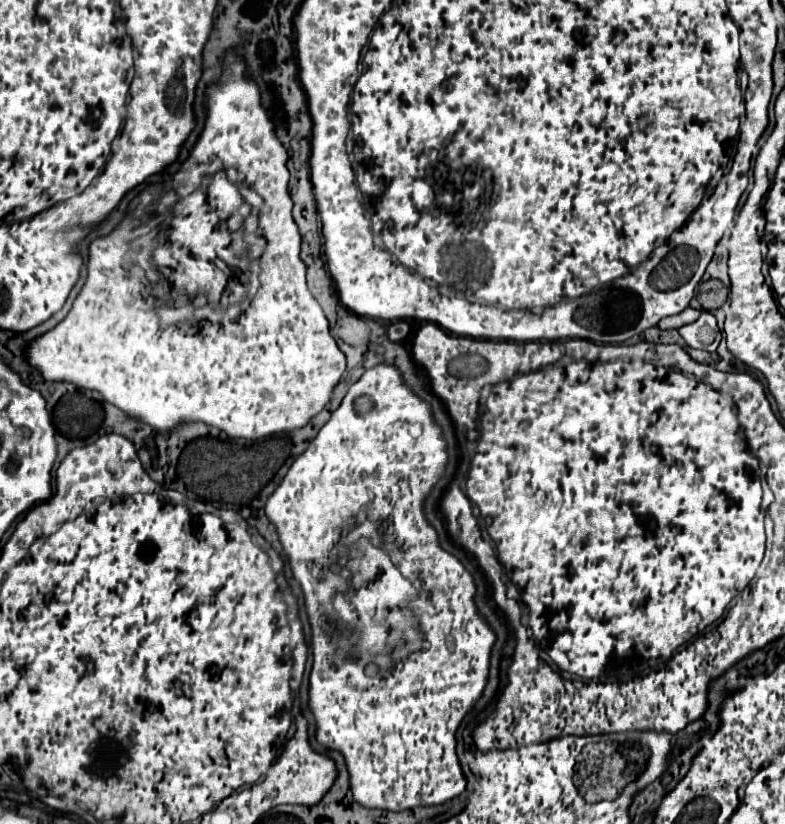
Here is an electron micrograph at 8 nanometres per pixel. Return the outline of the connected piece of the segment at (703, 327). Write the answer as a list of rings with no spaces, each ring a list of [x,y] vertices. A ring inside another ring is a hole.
[[[704,310],[696,322],[678,328],[678,332],[690,348],[716,352],[716,348],[720,344],[720,330],[716,326],[716,318]]]

